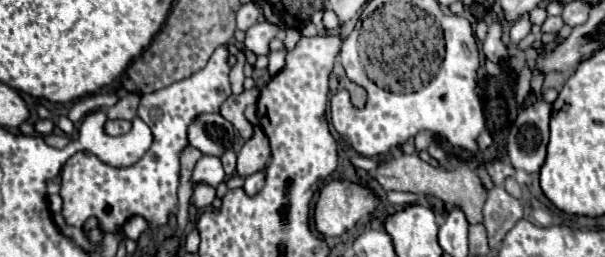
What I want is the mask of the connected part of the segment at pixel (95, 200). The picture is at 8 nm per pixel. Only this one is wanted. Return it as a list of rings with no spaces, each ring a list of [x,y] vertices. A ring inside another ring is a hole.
[[[220,46],[212,54],[208,64],[202,70],[198,70],[196,74],[192,74],[190,78],[184,78],[180,82],[170,84],[168,88],[142,96],[138,116],[154,132],[154,142],[152,142],[150,150],[136,164],[132,164],[128,168],[116,168],[116,166],[102,162],[98,156],[94,156],[90,152],[76,152],[64,164],[62,174],[60,174],[60,196],[64,200],[62,216],[64,216],[66,224],[82,228],[90,218],[96,218],[98,226],[102,226],[102,234],[118,234],[118,236],[124,236],[122,228],[124,228],[126,220],[132,216],[142,216],[150,226],[164,226],[168,222],[168,218],[178,212],[176,192],[178,192],[178,180],[180,180],[180,154],[188,146],[188,126],[202,112],[218,112],[220,104],[232,94],[230,82],[228,82],[228,72],[230,72],[228,48]]]

